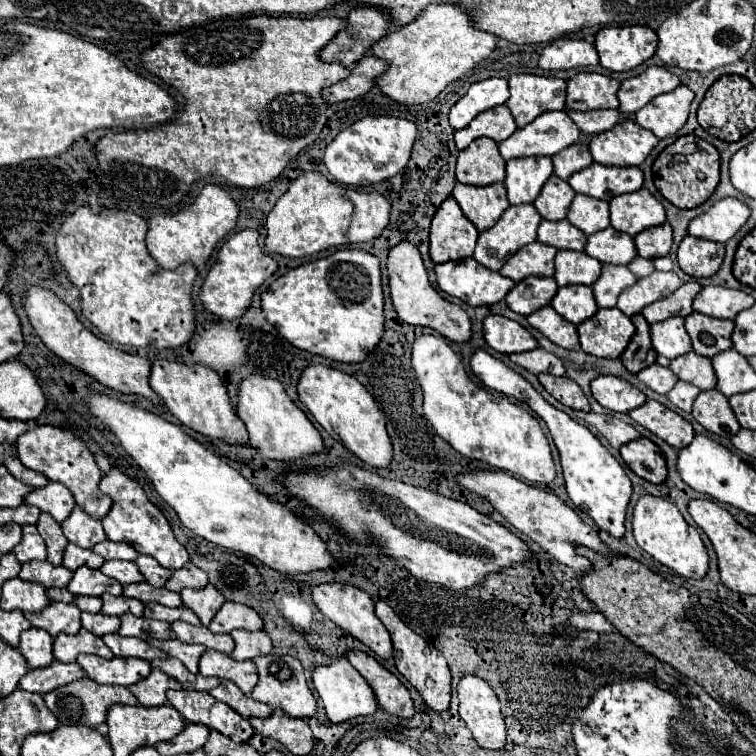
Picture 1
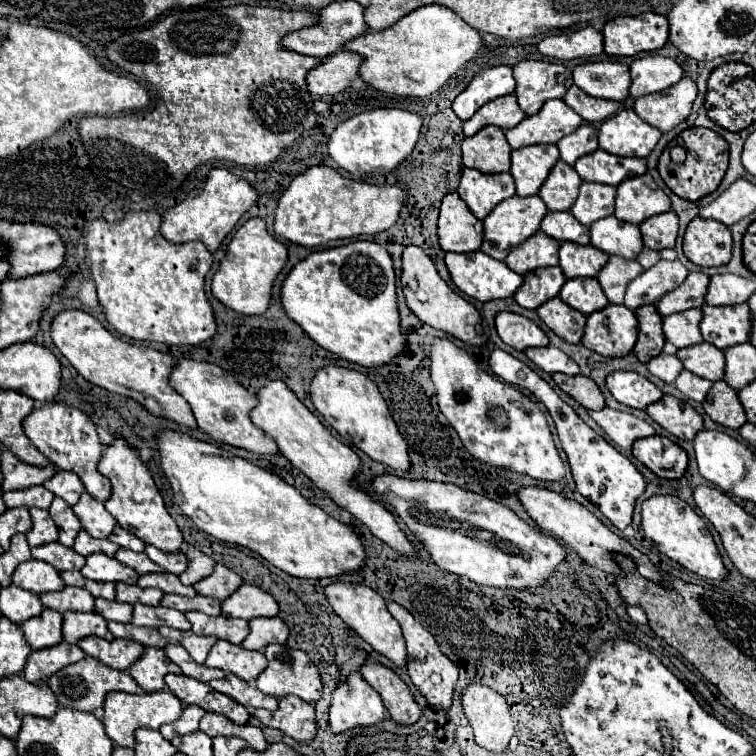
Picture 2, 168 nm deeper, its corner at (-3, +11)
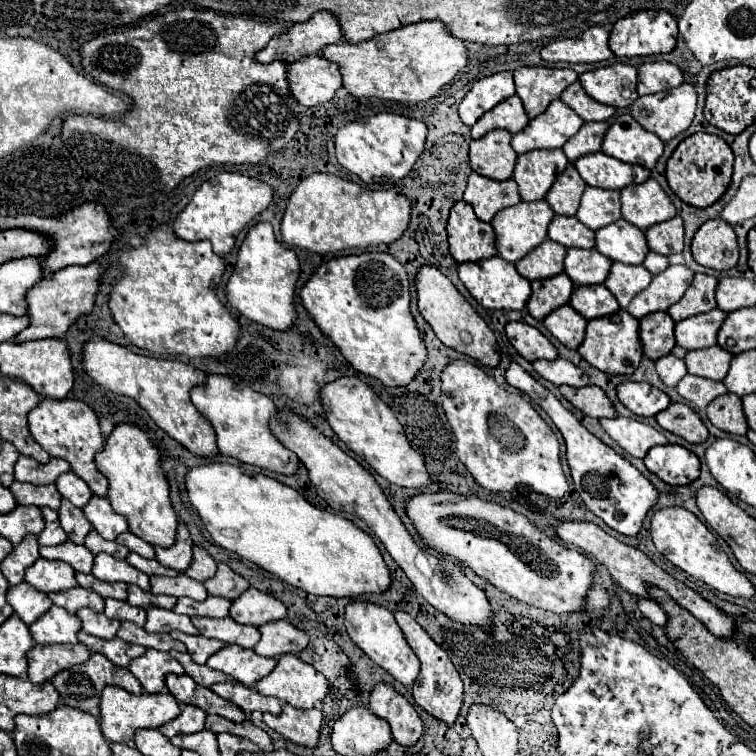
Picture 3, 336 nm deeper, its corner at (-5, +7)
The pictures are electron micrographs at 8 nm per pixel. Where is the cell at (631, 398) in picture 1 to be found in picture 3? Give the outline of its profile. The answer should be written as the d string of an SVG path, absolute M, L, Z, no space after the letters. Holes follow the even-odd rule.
M624 382L618 386L618 398L638 416L656 416L670 406L670 398L646 382Z

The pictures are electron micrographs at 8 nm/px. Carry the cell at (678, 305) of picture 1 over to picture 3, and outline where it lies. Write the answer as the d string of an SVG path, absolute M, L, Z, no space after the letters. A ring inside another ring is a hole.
M696 274L694 282L688 286L686 294L682 296L680 302L676 302L674 306L670 306L668 314L680 322L684 318L690 318L694 314L704 314L710 312L712 308L716 308L716 300L714 300L714 292L716 292L716 284L718 280L714 276L708 274Z

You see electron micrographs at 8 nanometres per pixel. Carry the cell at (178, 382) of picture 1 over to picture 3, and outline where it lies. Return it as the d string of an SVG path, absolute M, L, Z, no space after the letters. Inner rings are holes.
M212 374L206 378L204 386L192 388L190 398L192 398L192 404L200 410L200 414L212 422L216 430L220 454L232 456L238 462L252 464L252 466L278 472L284 476L296 474L300 466L298 456L286 450L286 446L270 430L270 420L272 416L278 414L278 408L268 396L258 394L252 388L238 386L226 376Z

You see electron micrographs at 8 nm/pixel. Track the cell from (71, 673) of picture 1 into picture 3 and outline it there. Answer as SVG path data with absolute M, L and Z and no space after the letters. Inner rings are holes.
M36 644L28 652L28 680L42 684L54 678L58 672L82 664L90 658L90 650L84 644Z

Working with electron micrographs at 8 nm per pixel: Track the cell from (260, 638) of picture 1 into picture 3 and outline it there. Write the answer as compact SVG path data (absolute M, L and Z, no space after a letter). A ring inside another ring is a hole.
M276 620L258 626L262 640L254 646L254 652L268 658L278 658L282 654L300 654L308 646L308 634L298 630L288 620Z

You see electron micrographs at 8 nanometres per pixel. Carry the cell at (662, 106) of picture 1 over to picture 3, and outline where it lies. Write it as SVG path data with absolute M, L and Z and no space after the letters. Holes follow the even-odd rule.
M680 84L672 90L640 96L630 106L630 116L644 128L654 132L662 142L684 132L696 112L696 90L690 84Z

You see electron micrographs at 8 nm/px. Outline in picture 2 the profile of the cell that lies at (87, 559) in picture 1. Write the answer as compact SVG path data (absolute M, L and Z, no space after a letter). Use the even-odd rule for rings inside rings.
M80 530L78 536L76 536L76 542L72 546L80 556L90 556L90 554L96 554L96 552L102 552L106 556L114 556L118 546L112 544L110 540L96 540L92 538L86 530Z

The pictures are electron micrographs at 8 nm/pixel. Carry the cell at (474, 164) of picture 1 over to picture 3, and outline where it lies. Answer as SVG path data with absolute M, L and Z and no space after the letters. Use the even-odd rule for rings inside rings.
M492 130L486 136L472 140L470 144L472 170L492 180L512 178L518 154L512 150L510 140L512 134L506 130Z

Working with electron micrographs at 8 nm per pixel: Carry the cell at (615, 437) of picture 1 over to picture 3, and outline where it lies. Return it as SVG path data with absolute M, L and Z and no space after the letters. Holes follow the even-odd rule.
M622 416L610 420L604 418L600 420L600 424L608 432L608 436L634 458L644 458L650 448L668 444L662 432L634 418L622 418Z

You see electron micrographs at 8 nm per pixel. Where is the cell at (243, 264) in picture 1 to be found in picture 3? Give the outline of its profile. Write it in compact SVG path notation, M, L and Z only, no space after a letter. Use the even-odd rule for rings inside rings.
M260 222L254 228L250 228L240 246L234 274L230 276L226 286L226 296L230 306L234 306L240 314L250 318L252 322L284 332L290 330L296 320L294 288L298 276L300 276L300 262L294 250L286 248L276 240L274 230L268 222Z

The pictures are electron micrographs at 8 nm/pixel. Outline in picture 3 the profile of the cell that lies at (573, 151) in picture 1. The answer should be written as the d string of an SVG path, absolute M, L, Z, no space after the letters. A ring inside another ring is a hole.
M584 122L582 128L574 134L574 138L570 138L562 150L568 156L570 162L574 162L576 158L584 156L584 154L592 154L592 152L600 152L604 134L608 130L608 122Z

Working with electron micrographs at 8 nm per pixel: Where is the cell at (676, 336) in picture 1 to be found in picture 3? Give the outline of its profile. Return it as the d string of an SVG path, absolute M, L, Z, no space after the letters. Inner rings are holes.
M714 308L710 312L690 316L682 322L676 322L676 342L684 350L698 350L716 344L716 334L728 314Z

